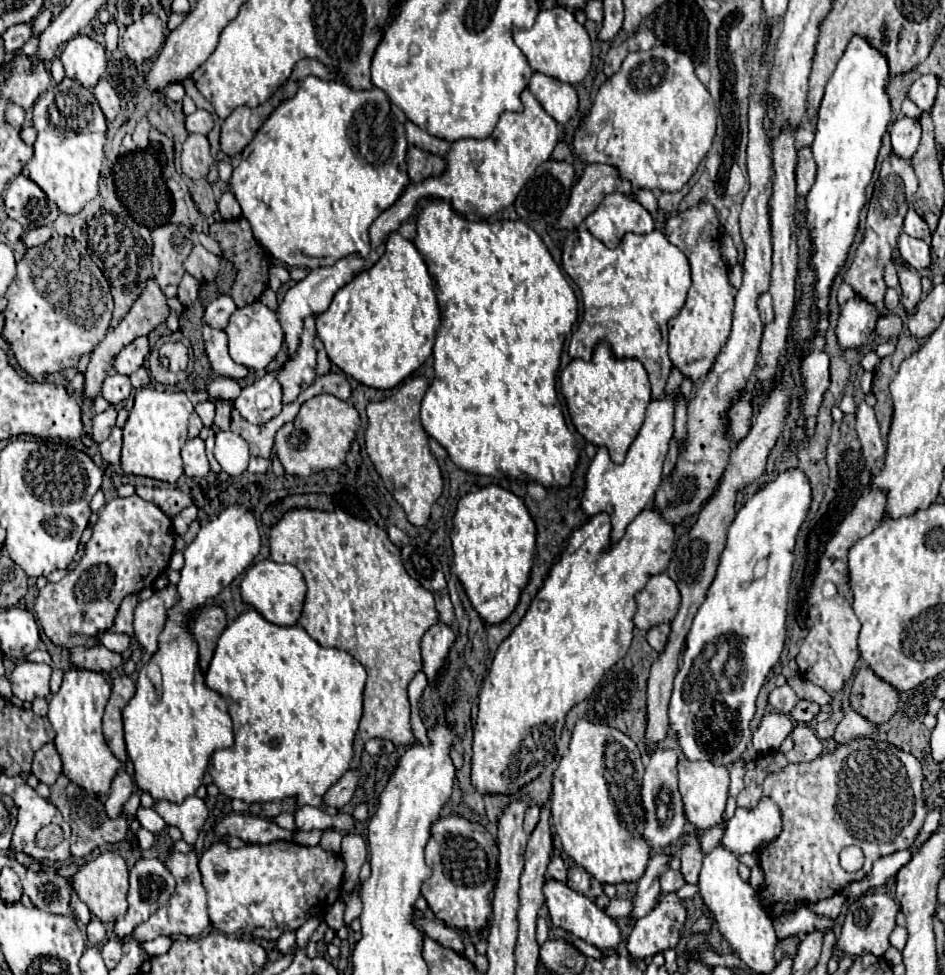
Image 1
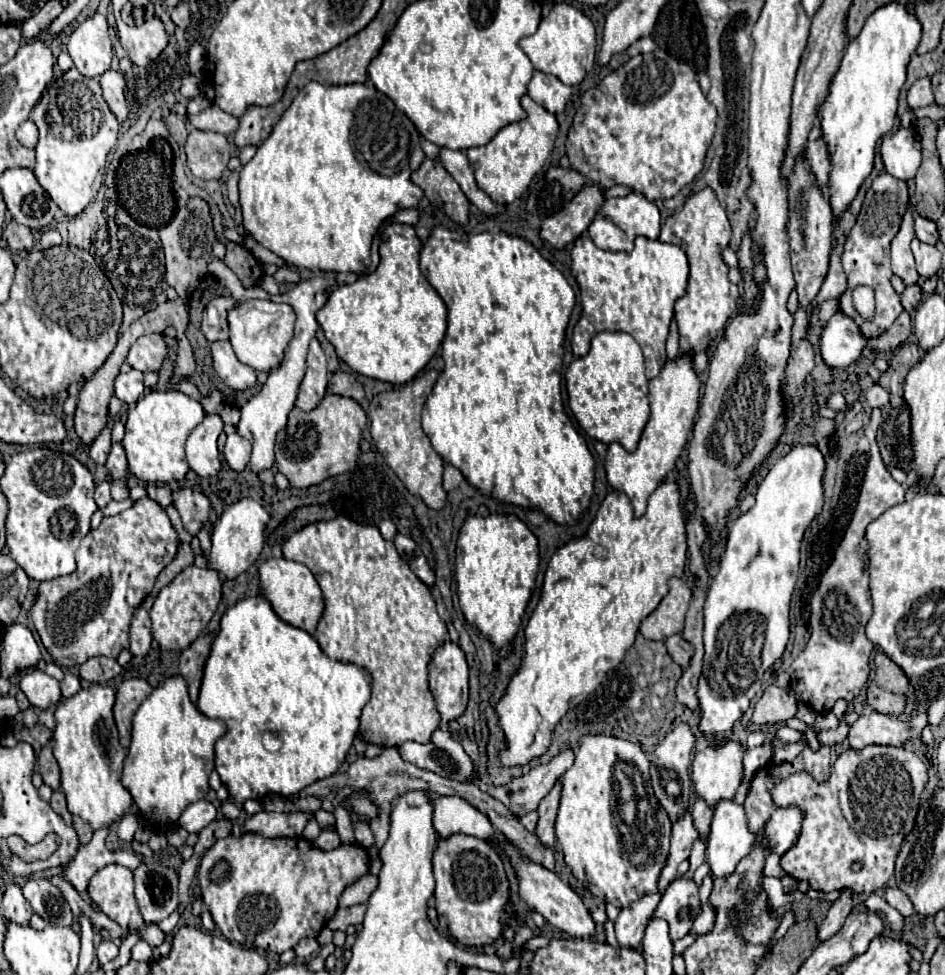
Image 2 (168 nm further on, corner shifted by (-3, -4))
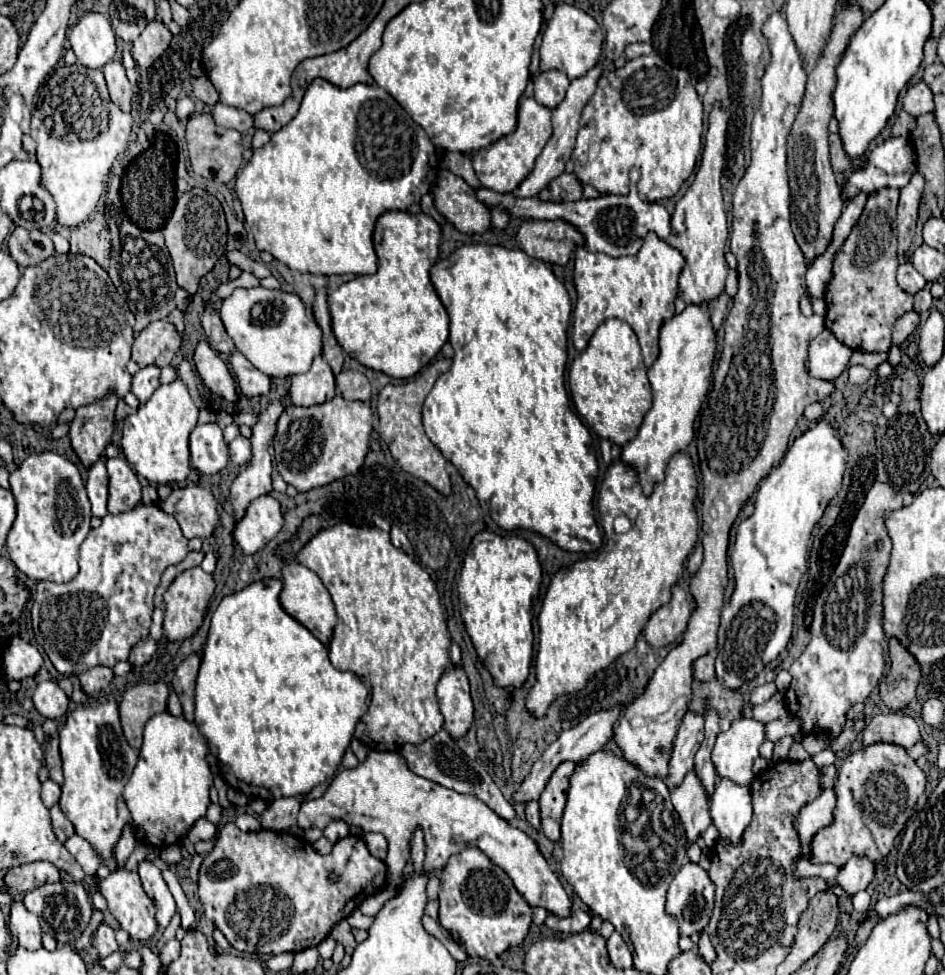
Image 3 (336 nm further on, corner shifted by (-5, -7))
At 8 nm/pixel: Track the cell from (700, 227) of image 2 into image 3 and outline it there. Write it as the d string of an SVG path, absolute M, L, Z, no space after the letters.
M715 105L709 115L709 129L705 135L701 167L695 175L693 185L677 203L675 213L671 217L671 235L667 237L667 243L679 249L685 257L685 267L679 275L679 295L687 305L711 305L721 293L725 293L725 279L729 273L729 265L725 261L725 241L729 237L729 225L719 185L725 155L725 131L727 113L719 105Z

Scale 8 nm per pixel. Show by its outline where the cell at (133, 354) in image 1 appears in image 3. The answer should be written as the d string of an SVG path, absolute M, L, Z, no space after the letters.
M169 321L149 323L133 341L133 361L139 367L165 367L179 351L181 337Z

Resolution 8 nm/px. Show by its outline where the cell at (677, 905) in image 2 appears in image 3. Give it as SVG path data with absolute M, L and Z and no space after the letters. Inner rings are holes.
M685 863L667 891L667 915L675 917L681 935L701 933L711 917L715 885L697 863ZM695 899L695 905L691 901Z

